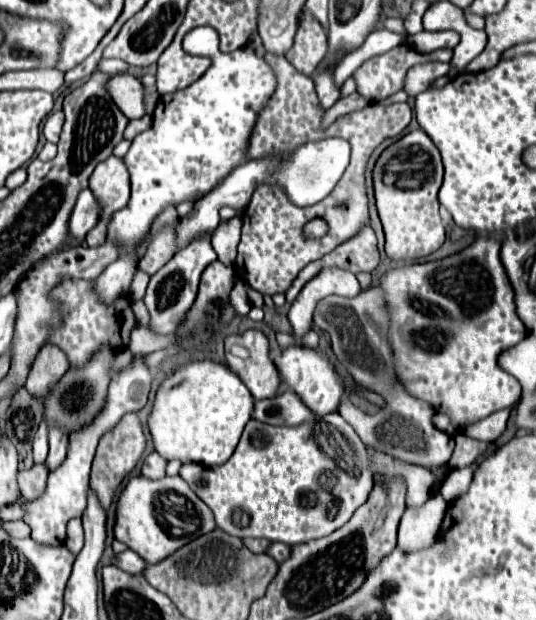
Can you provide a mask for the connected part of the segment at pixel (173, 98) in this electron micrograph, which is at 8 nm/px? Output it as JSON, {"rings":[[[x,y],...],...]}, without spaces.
{"rings":[[[243,46],[229,54],[215,52],[211,58],[213,64],[197,82],[179,92],[159,98],[153,112],[153,126],[135,136],[131,150],[123,158],[131,174],[131,200],[125,208],[117,210],[107,224],[107,238],[113,240],[113,244],[119,250],[119,256],[97,276],[97,280],[93,280],[93,292],[103,304],[113,304],[119,296],[129,294],[129,286],[137,272],[137,262],[139,262],[137,248],[141,246],[143,238],[147,238],[153,220],[169,206],[179,206],[181,202],[187,200],[195,202],[203,198],[213,188],[217,188],[229,176],[229,172],[235,170],[245,160],[257,116],[277,88],[277,78],[273,68],[251,46]]]}

